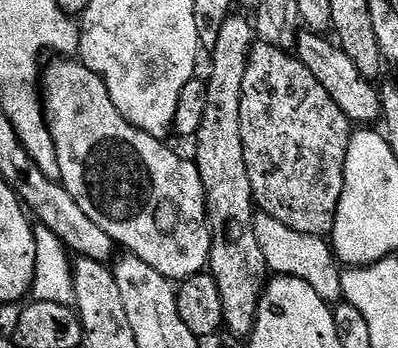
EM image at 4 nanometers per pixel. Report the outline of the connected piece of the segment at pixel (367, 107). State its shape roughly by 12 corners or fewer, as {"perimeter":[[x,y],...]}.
{"perimeter":[[296,34],[296,59],[356,126],[381,119],[380,93],[335,39]]}

